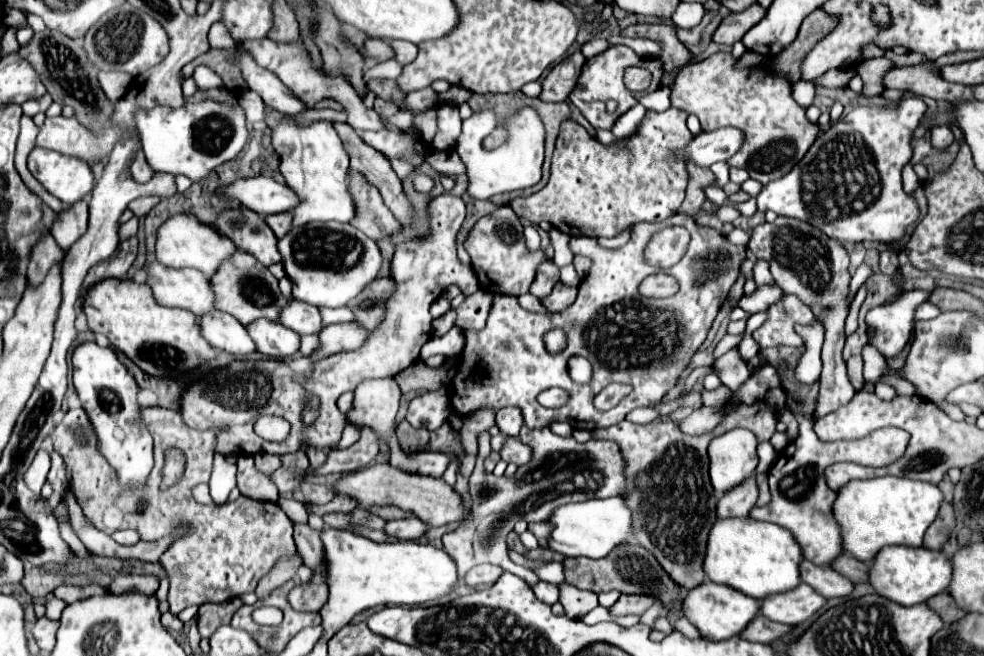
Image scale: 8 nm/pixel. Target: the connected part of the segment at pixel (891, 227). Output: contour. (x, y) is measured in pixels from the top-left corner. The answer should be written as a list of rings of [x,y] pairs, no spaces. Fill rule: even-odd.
[[[909,97],[899,101],[897,105],[887,107],[861,105],[853,109],[837,123],[833,123],[825,133],[821,133],[809,147],[805,157],[785,177],[763,185],[761,193],[755,197],[757,209],[761,213],[775,211],[783,217],[801,219],[841,243],[893,243],[903,239],[907,227],[911,227],[919,219],[919,205],[915,197],[903,191],[901,169],[913,157],[913,131],[917,129],[925,111],[927,105],[921,97]]]

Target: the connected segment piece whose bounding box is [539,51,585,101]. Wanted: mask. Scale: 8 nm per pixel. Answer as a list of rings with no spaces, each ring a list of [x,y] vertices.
[[[575,51],[561,63],[557,63],[551,73],[543,81],[543,93],[539,95],[543,101],[565,101],[573,87],[577,85],[577,79],[581,75],[581,67],[585,65],[585,57],[581,51]]]

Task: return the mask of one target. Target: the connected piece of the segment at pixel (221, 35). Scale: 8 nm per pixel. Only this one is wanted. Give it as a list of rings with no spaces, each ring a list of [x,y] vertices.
[[[213,23],[213,27],[209,29],[209,45],[215,49],[229,49],[235,45],[235,41],[231,41],[227,29],[223,23]]]

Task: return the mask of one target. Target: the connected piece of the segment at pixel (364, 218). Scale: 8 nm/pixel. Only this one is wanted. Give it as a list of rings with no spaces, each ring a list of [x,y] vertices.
[[[353,171],[349,177],[349,191],[357,207],[357,219],[351,221],[353,227],[363,231],[373,241],[381,241],[389,237],[391,233],[397,233],[401,229],[401,223],[393,219],[391,211],[385,207],[381,193],[377,187],[365,179],[359,171]]]

